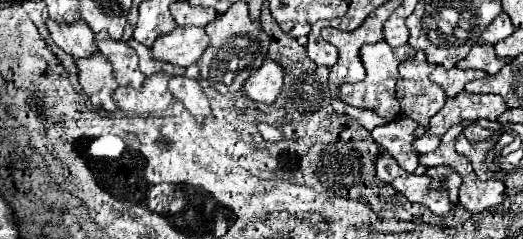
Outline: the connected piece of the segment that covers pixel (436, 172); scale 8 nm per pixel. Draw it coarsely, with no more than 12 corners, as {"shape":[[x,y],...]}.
{"shape":[[449,166],[427,168],[433,186],[443,186],[453,204],[459,202],[461,176]]}

